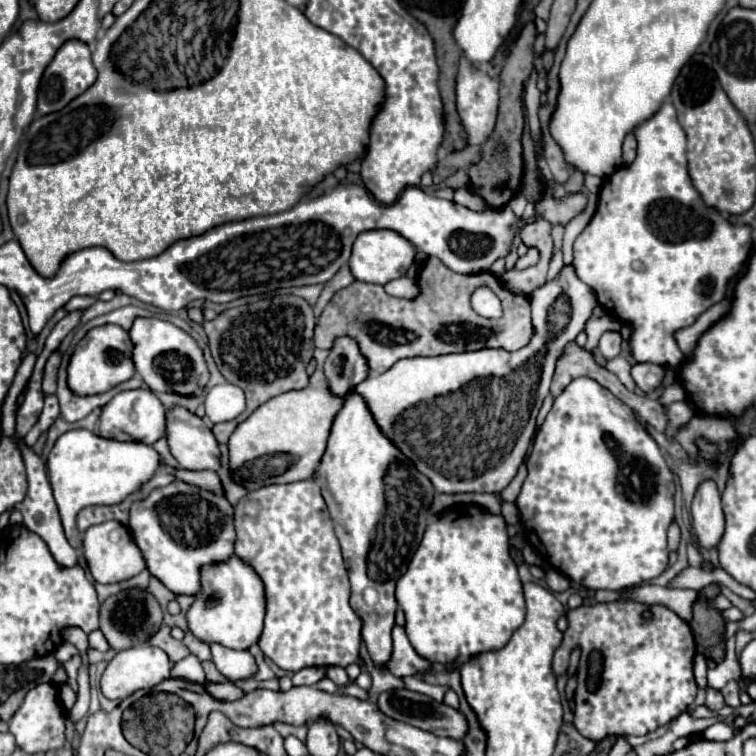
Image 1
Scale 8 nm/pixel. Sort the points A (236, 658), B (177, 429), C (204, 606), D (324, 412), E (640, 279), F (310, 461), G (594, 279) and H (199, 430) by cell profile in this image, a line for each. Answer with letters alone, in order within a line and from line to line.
A
B H
C
D F
E G

